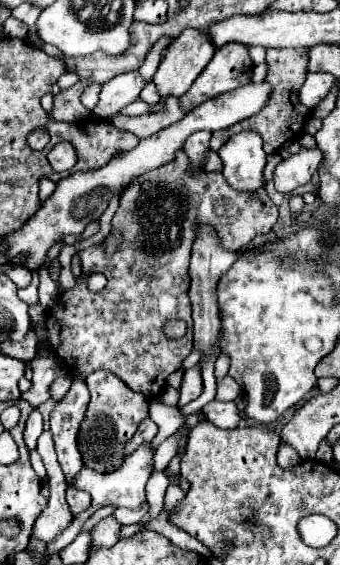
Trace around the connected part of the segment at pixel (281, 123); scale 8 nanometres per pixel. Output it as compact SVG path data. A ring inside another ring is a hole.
M268 49L268 53L266 53L268 77L266 79L274 85L270 101L266 103L266 107L260 113L236 123L236 125L232 125L228 129L214 131L212 139L210 139L210 149L212 151L218 151L220 145L224 145L228 141L230 135L234 135L238 131L252 129L252 131L258 131L262 135L264 151L266 153L274 153L274 151L278 151L284 145L284 141L296 137L298 131L304 131L304 125L306 125L310 113L308 113L308 109L304 109L304 105L300 105L298 89L300 89L300 85L304 83L304 77L306 77L306 63L308 63L306 61L306 51L308 49ZM284 133L286 133L286 137L284 137Z

